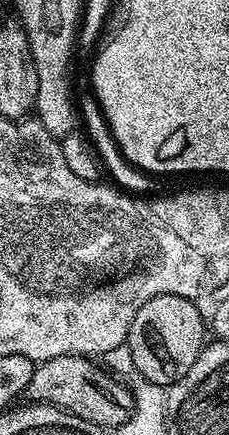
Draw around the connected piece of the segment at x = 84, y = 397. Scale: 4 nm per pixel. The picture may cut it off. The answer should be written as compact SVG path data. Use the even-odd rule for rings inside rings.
M80 354L68 356L56 356L47 362L39 362L35 365L32 380L28 380L28 388L25 397L38 404L55 406L61 410L67 410L72 416L86 418L93 406L101 402L111 402L120 409L129 411L132 406L132 394L129 389L121 386L117 377L111 376L97 361Z

